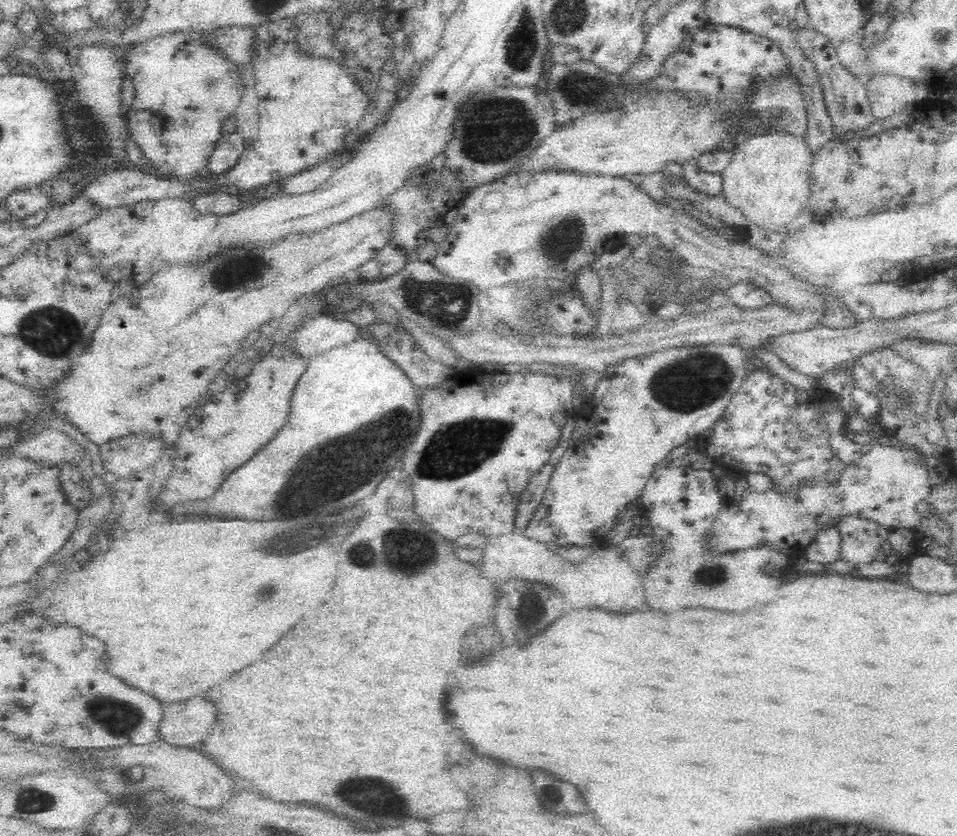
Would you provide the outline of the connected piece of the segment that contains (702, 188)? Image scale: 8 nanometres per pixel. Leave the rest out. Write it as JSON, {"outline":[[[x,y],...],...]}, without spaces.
{"outline":[[[696,159],[688,160],[677,170],[687,185],[688,194],[697,193],[697,197],[718,196],[723,192],[723,177],[720,173],[700,171]]]}

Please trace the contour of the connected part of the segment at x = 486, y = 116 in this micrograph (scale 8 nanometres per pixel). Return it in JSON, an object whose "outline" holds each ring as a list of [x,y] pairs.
{"outline":[[[498,86],[490,92],[474,92],[458,105],[452,122],[452,138],[444,150],[444,162],[448,171],[454,172],[462,182],[464,190],[509,176],[539,150],[540,144],[560,127],[555,118],[555,95],[546,86]]]}

